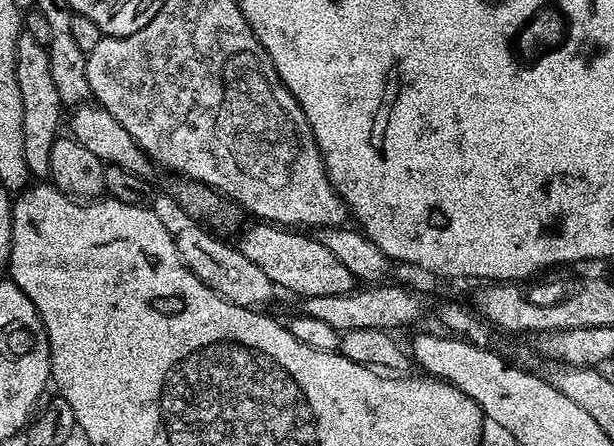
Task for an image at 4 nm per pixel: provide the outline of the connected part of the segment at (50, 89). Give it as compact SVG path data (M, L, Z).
M25 33L18 36L16 45L16 85L20 85L20 105L22 106L22 128L24 129L24 161L28 161L28 169L35 180L42 181L50 173L50 154L52 145L60 138L58 126L64 123L64 108L60 101L60 93L52 77L52 61L47 47L40 45L36 37Z

